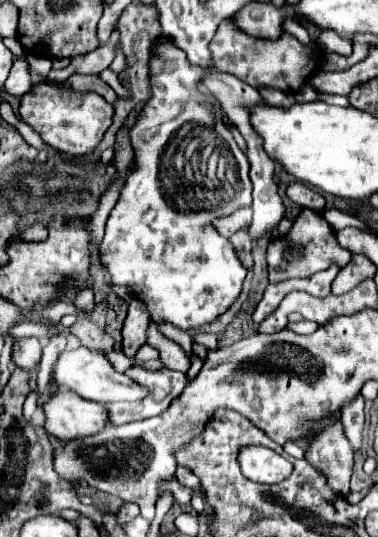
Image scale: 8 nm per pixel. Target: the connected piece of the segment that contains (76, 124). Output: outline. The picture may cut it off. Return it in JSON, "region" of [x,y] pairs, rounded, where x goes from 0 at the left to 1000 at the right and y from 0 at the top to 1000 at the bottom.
{"region":[[[119,149],[56,179],[50,216],[146,279],[177,283],[183,291],[220,291],[251,279],[278,242],[294,235],[299,197],[251,171],[198,171],[167,156]]]}

